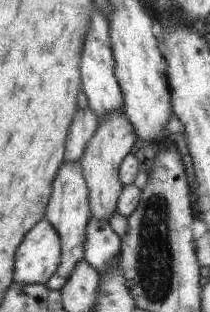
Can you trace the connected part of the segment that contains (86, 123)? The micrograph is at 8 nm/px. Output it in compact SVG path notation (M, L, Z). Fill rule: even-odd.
M89 108L76 114L68 140L69 163L79 163L82 160L98 126L99 120L93 115L93 112L90 112Z

